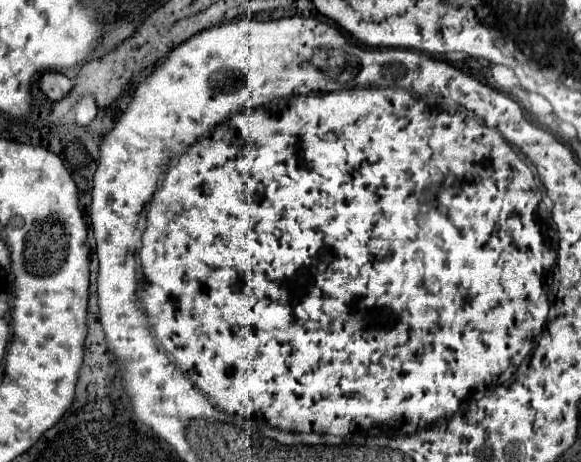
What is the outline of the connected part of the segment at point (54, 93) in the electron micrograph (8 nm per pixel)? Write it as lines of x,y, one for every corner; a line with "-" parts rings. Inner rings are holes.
44,74
40,78
40,88
50,100
62,100
72,90
72,80
68,80
64,74

